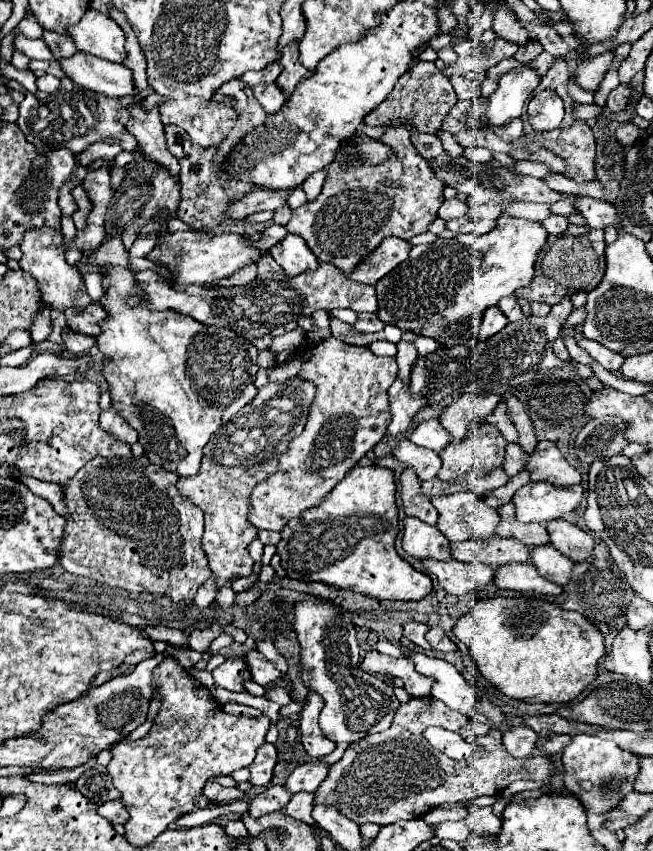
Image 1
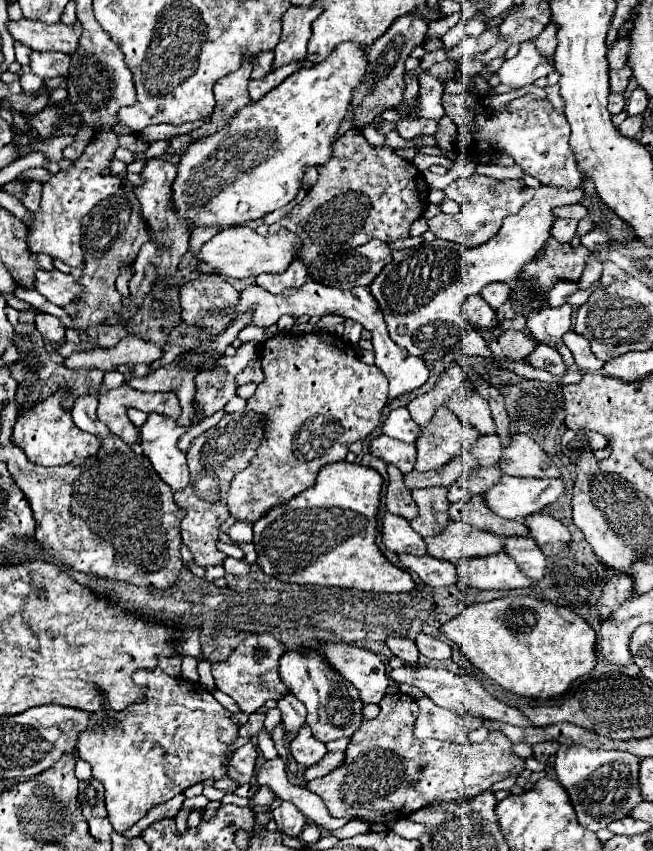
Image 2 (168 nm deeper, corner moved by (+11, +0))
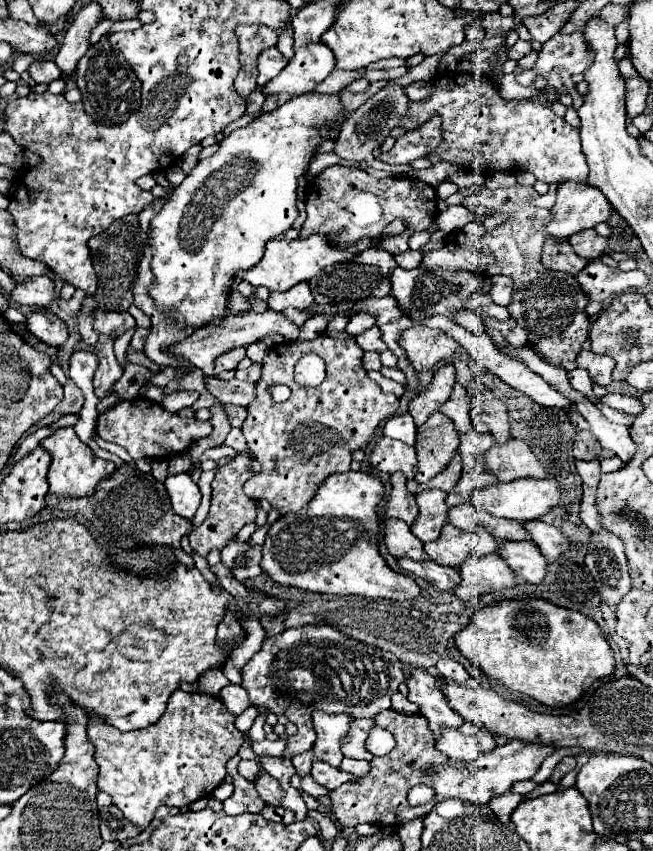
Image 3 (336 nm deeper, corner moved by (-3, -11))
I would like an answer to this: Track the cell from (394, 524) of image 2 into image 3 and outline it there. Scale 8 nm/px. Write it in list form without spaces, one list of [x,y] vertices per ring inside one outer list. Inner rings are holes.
[[[385,519],[385,547],[393,557],[411,557],[413,561],[425,561],[427,555],[423,551],[423,543],[411,533],[409,525],[399,519]]]

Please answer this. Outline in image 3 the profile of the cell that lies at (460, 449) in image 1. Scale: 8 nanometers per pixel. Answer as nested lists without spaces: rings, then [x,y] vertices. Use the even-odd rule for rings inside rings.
[[[437,411],[427,419],[427,423],[423,423],[423,427],[417,427],[415,453],[419,465],[413,479],[417,483],[433,479],[439,471],[447,467],[457,447],[459,447],[459,437],[453,421]]]

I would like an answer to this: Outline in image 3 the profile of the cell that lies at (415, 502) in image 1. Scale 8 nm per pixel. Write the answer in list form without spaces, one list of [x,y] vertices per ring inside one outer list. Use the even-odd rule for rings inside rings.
[[[393,473],[391,475],[391,495],[385,505],[385,515],[401,519],[405,523],[413,523],[417,519],[417,503],[415,497],[405,489],[405,475]]]

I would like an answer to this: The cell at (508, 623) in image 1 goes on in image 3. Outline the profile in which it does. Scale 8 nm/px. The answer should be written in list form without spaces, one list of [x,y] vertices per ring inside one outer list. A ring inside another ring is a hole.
[[[507,599],[497,605],[483,607],[473,615],[471,623],[455,635],[455,643],[473,665],[487,673],[487,677],[497,679],[509,689],[525,693],[549,707],[575,703],[583,691],[587,691],[595,681],[609,677],[615,669],[613,649],[603,637],[599,625],[577,611],[557,607],[545,599]]]

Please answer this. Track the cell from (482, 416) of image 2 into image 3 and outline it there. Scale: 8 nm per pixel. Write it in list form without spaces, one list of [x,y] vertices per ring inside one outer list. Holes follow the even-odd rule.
[[[457,383],[457,387],[453,387],[451,393],[453,395],[447,399],[447,403],[443,403],[443,407],[439,407],[439,411],[449,415],[449,419],[455,423],[457,431],[469,431],[469,429],[487,431],[487,427],[473,425],[471,415],[469,415],[469,401],[467,401],[469,395],[467,395],[467,391]]]

